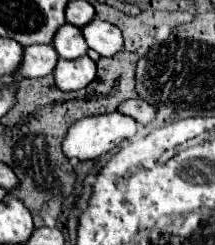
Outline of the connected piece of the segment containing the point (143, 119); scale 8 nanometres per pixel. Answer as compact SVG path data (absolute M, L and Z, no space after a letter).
M137 98L137 100L125 100L123 104L119 104L117 110L125 112L127 116L135 118L141 124L147 124L147 122L155 120L155 116L157 116L155 106L149 104L149 102L145 102L145 100L141 100L141 98Z

